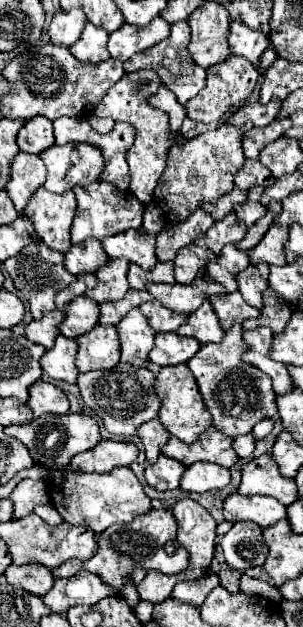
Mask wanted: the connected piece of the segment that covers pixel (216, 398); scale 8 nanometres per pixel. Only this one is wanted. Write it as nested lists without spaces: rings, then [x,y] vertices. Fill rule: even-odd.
[[[234,325],[230,333],[226,333],[222,343],[202,345],[200,351],[188,361],[188,367],[194,373],[198,389],[202,393],[204,405],[212,415],[212,425],[230,437],[244,435],[244,431],[250,433],[252,427],[266,417],[278,417],[276,393],[272,391],[270,377],[258,367],[246,365],[246,361],[242,361],[242,355],[248,351],[242,333],[242,325]]]

